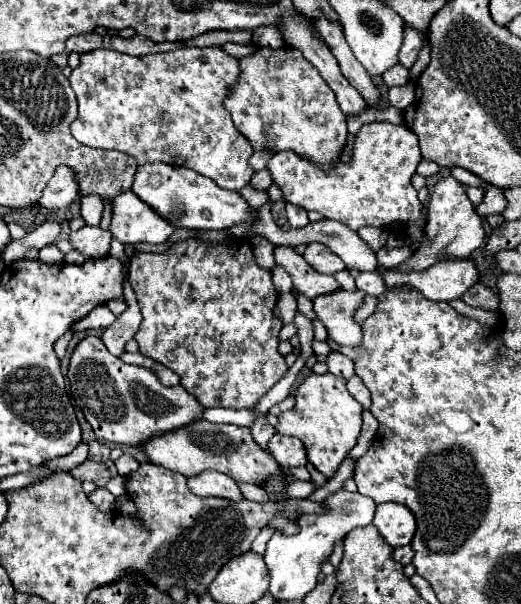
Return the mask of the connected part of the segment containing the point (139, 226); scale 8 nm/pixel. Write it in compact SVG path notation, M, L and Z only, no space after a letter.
M130 189L118 193L112 199L110 233L120 243L164 243L174 231L176 225L158 215Z

